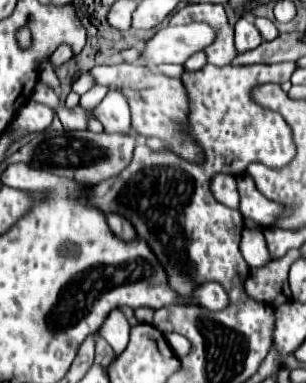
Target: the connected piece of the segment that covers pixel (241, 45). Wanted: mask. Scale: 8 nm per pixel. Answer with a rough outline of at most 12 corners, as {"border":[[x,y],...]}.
{"border":[[247,16],[235,24],[237,52],[257,48],[263,38]]}

